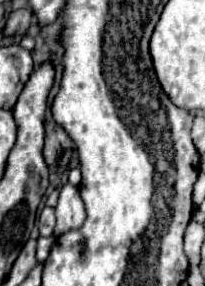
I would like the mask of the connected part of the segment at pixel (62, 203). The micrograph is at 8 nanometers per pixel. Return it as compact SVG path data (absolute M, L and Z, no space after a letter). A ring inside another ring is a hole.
M66 183L60 189L60 199L56 205L56 229L54 229L54 237L60 237L66 231L72 229L80 229L84 219L86 219L86 207L84 201L78 193L78 187Z

